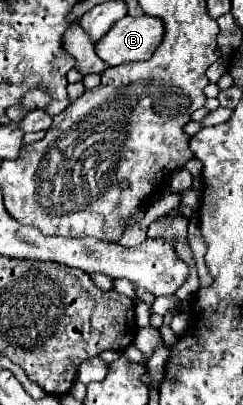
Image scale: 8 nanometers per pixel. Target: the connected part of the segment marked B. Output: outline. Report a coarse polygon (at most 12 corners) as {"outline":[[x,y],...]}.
{"outline":[[156,17],[116,21],[96,43],[108,65],[146,61],[160,45]]}

